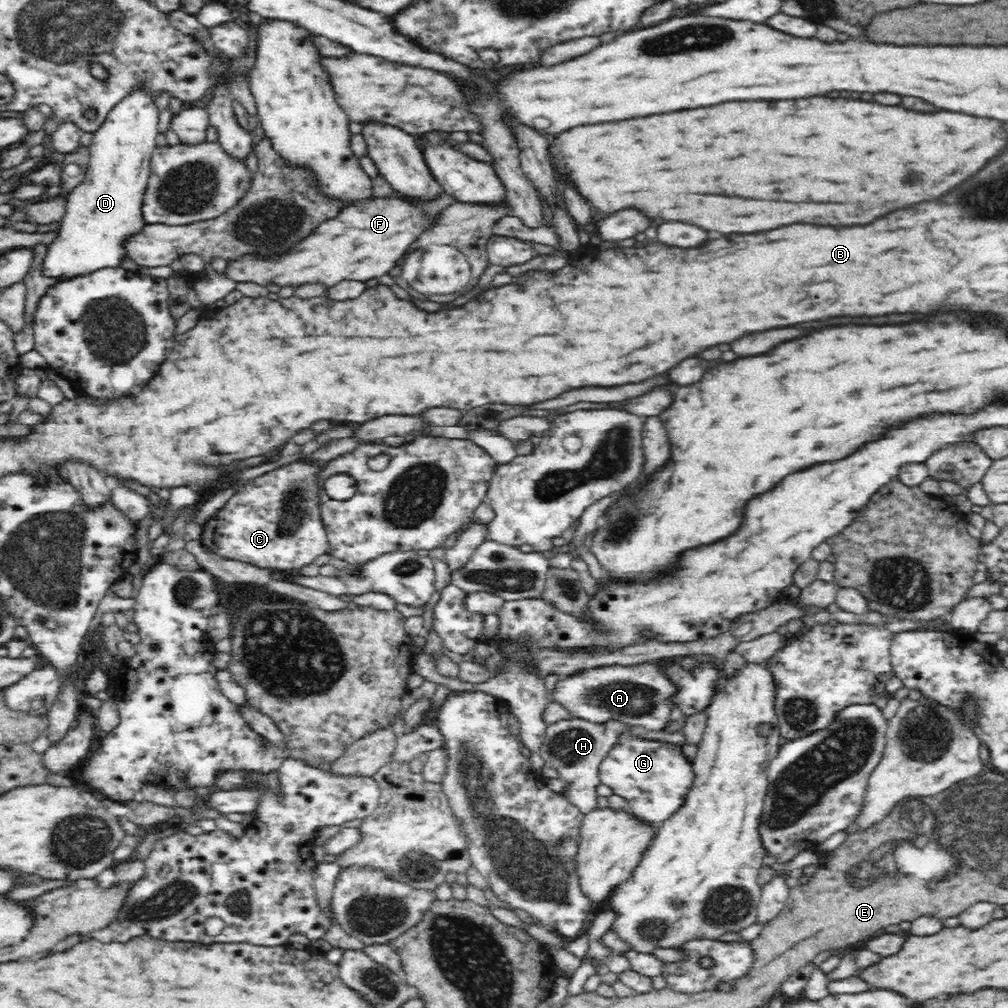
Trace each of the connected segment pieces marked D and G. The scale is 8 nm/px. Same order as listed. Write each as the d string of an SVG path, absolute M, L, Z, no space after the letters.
M142 85L134 87L108 114L102 126L93 132L90 149L90 162L83 182L80 182L70 194L66 204L66 216L60 221L58 240L48 246L46 258L42 264L42 274L47 277L69 279L83 275L102 267L117 267L126 258L122 248L123 240L136 234L144 225L141 215L143 192L146 191L151 158L156 150L160 108L156 106L156 97Z
M626 728L618 735L618 740L612 745L608 756L600 764L600 781L610 787L614 794L626 799L627 812L633 812L636 817L640 817L648 823L654 823L658 828L660 822L666 820L674 812L678 812L680 806L684 804L693 783L692 764L690 758L686 758L686 754L680 746L676 746L676 743L648 740L648 738L640 736L640 731L635 734L633 729Z

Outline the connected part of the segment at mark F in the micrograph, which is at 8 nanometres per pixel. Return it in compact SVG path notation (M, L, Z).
M368 197L356 201L341 210L336 218L324 222L314 236L306 238L294 254L286 254L282 262L246 262L230 264L228 276L236 282L276 282L284 284L304 284L304 282L324 282L334 286L342 280L370 280L388 274L412 249L412 244L438 224L437 216L428 216L420 205L422 201L404 198Z

